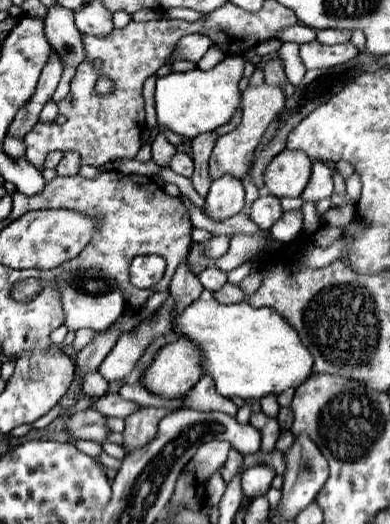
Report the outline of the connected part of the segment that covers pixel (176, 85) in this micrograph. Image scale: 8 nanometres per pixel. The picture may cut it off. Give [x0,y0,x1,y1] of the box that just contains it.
[154,55,244,139]

